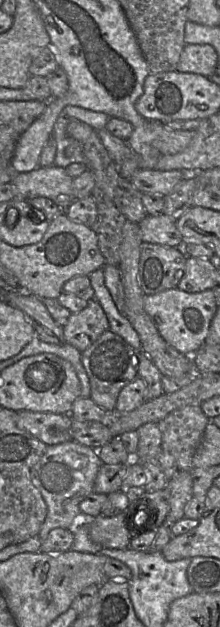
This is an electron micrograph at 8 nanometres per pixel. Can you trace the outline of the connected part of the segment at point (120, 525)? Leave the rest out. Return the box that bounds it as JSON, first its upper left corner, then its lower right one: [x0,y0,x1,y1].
[90,511,139,548]

